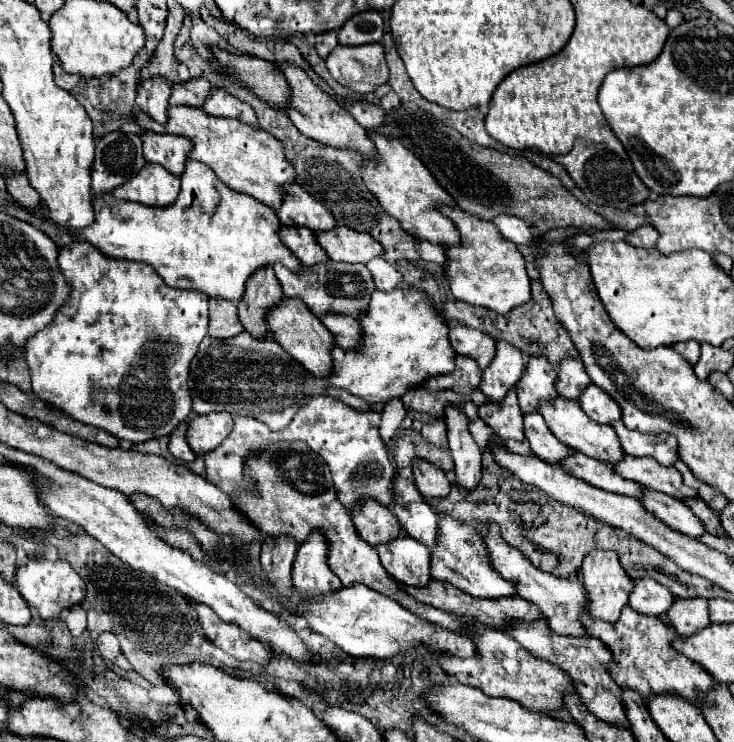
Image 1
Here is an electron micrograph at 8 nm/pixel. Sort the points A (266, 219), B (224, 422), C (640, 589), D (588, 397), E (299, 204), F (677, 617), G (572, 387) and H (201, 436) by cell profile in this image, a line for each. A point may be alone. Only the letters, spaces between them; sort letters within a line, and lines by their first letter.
A
B H
C
D
E
F
G

